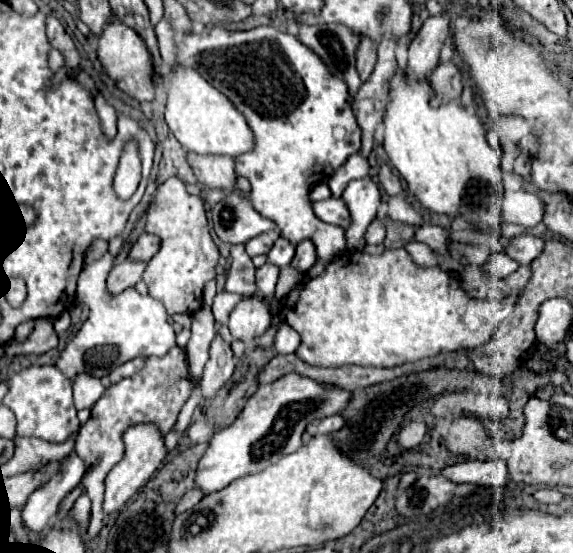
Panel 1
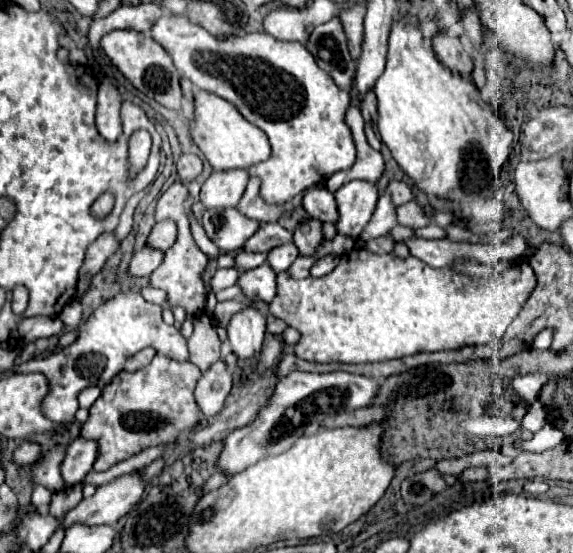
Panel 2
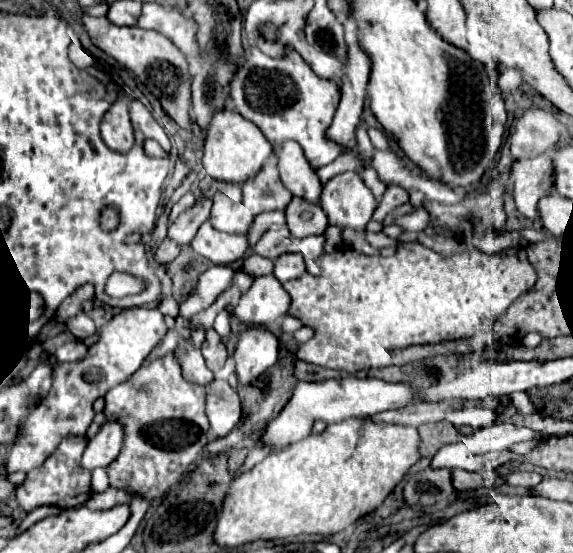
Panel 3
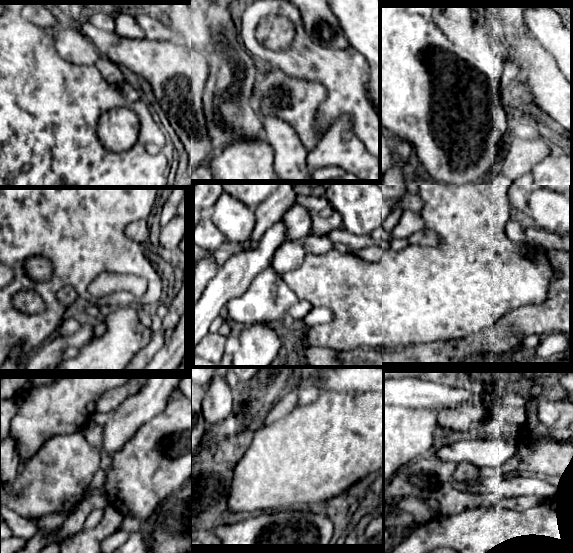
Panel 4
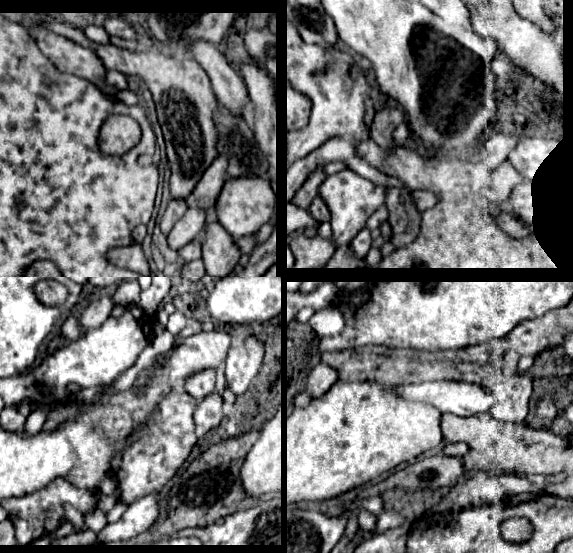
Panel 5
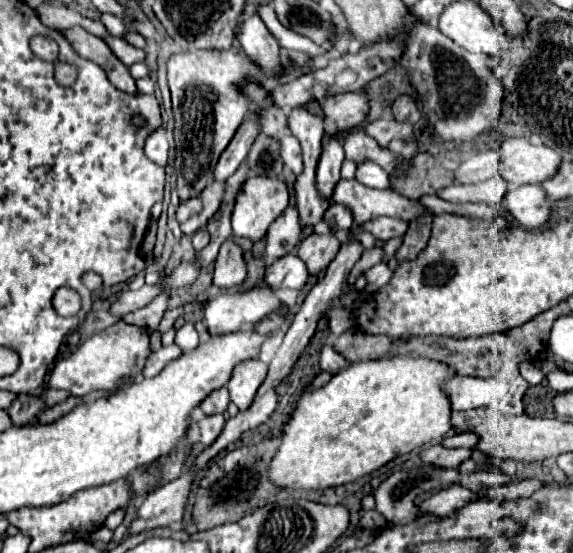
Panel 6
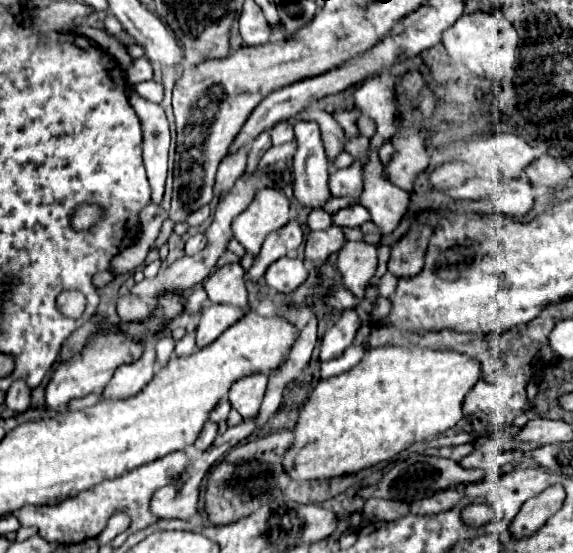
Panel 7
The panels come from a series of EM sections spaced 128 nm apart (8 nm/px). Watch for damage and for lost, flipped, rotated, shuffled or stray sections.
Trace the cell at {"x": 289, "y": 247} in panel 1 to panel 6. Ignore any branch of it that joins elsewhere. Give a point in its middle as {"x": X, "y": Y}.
{"x": 290, "y": 272}

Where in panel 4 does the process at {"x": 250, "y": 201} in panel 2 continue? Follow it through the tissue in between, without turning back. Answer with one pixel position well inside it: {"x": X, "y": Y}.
{"x": 267, "y": 215}

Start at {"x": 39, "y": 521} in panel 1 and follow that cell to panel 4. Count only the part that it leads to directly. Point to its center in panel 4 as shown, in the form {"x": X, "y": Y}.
{"x": 235, "y": 276}

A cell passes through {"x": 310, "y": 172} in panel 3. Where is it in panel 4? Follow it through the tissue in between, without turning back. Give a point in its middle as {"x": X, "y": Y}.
{"x": 290, "y": 153}

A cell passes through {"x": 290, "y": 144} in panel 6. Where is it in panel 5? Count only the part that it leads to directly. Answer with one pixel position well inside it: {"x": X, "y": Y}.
{"x": 339, "y": 96}

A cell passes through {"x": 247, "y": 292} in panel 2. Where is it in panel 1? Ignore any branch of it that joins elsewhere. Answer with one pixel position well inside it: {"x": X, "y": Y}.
{"x": 266, "y": 281}

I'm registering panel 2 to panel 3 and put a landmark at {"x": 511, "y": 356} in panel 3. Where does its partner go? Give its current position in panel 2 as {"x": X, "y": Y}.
{"x": 517, "y": 363}

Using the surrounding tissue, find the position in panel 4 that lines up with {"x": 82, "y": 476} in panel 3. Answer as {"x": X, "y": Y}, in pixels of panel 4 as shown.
{"x": 76, "y": 479}

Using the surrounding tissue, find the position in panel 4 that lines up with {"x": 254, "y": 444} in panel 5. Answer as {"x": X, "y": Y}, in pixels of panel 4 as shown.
{"x": 260, "y": 442}

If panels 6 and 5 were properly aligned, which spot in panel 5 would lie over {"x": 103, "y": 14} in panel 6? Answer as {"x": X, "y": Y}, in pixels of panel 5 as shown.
{"x": 92, "y": 26}

